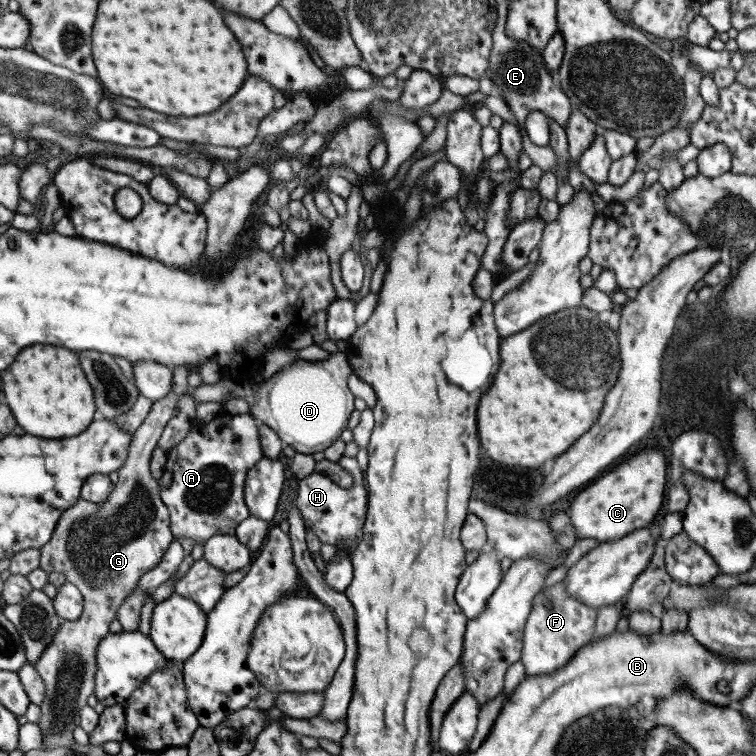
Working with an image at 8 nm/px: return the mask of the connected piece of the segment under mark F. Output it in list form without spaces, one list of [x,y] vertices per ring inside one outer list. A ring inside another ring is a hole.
[[[559,581],[539,591],[533,599],[522,630],[520,661],[526,675],[548,675],[565,666],[569,659],[595,637],[596,608],[579,602]]]

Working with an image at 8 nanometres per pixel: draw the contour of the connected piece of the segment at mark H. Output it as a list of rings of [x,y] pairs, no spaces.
[[[343,456],[336,460],[338,467],[346,470],[352,478],[352,485],[343,488],[328,476],[312,472],[298,480],[294,505],[298,508],[303,526],[312,528],[320,544],[335,545],[337,541],[353,542],[359,537],[366,515],[367,491],[364,472],[358,467],[355,457]]]

